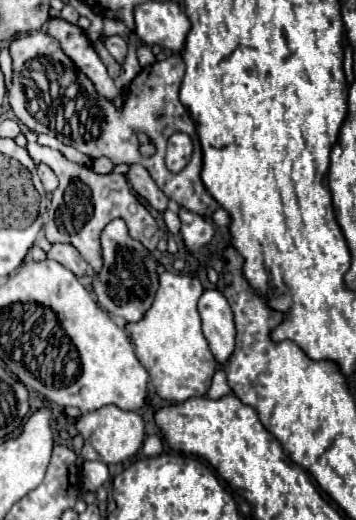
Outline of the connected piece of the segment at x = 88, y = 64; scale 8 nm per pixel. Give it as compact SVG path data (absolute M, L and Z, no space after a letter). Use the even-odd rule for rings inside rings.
M50 19L48 33L60 41L66 55L76 63L76 67L94 83L96 93L108 101L114 101L118 97L118 87L106 73L104 63L100 61L98 53L94 51L92 43L88 41L86 33L64 19Z

